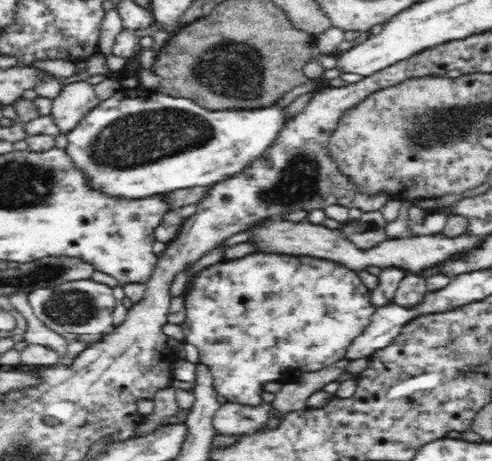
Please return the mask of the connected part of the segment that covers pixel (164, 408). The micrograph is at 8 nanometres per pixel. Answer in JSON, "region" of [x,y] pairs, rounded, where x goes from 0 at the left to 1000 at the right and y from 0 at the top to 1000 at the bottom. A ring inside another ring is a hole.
{"region":[[[352,839],[321,848],[311,872],[311,894],[295,902],[295,911],[289,915],[289,922],[280,926],[280,935],[276,935],[268,950],[305,944],[305,935],[315,935],[329,911],[333,911],[333,905],[354,905],[354,900],[362,900],[372,887],[358,866]]]}

